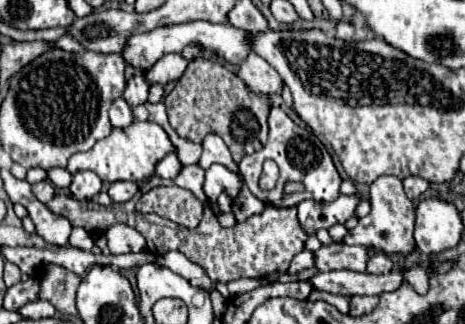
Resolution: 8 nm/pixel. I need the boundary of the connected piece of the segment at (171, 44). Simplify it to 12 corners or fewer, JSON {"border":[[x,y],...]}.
{"border":[[191,21],[131,35],[121,57],[149,71],[199,45],[237,65],[251,51],[231,25]]}

